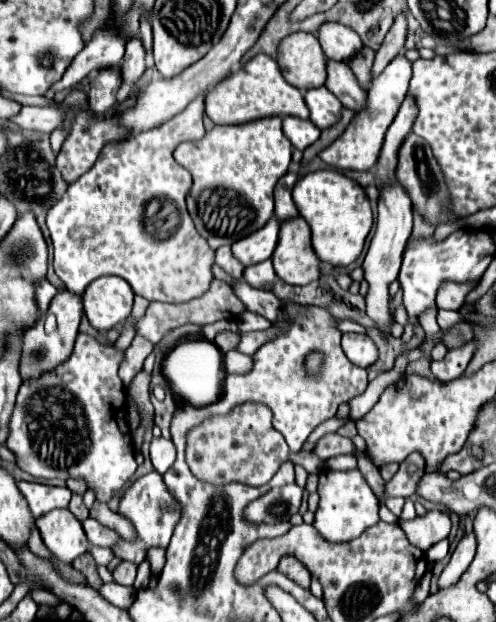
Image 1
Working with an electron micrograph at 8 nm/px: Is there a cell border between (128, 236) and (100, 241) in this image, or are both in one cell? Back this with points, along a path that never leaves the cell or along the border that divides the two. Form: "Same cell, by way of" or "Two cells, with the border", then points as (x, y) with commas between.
Same cell, by way of (115, 226)

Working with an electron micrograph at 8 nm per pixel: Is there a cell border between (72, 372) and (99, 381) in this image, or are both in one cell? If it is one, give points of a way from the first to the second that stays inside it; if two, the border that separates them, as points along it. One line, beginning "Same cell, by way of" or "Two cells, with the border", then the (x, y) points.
Same cell, by way of (88, 369)

